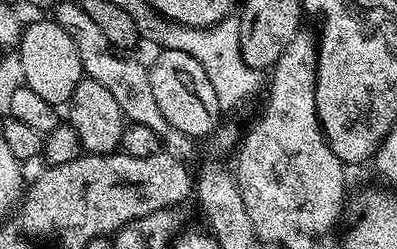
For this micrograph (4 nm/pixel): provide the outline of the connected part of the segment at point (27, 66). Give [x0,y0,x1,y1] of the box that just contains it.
[16,19,84,107]

